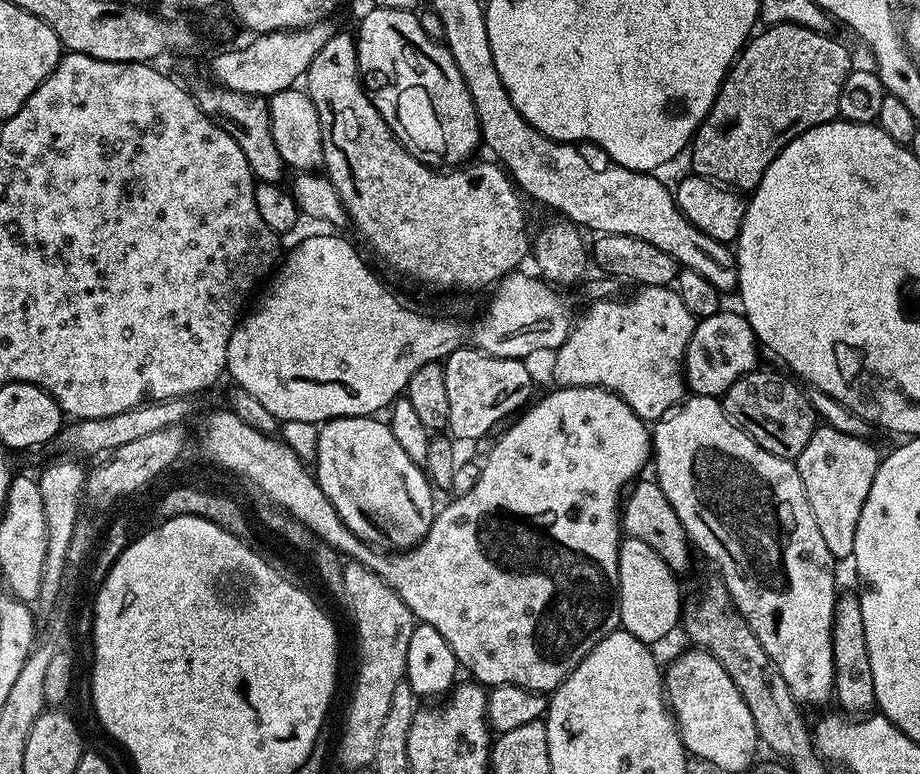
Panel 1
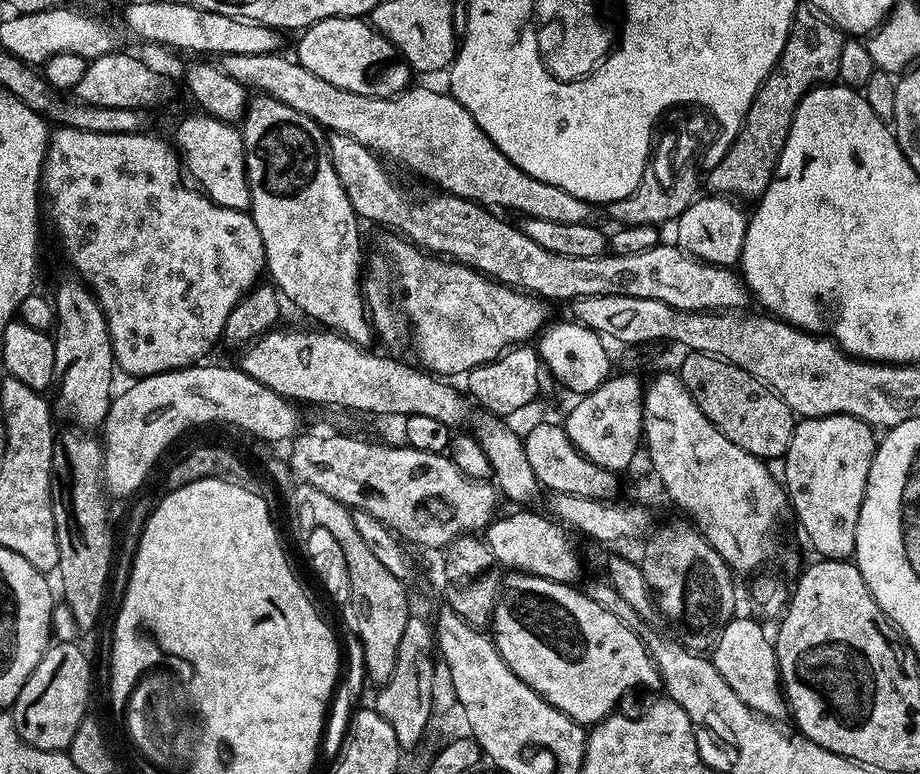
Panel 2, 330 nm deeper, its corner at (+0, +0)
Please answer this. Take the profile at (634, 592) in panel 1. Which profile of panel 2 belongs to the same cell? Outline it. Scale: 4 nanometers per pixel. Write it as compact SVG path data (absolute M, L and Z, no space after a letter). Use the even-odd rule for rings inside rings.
M536 510L512 511L516 512L509 516L497 515L486 529L486 543L497 565L504 570L529 572L531 576L541 576L559 584L576 582L580 576L580 556L567 536L569 533L555 519L532 512Z

